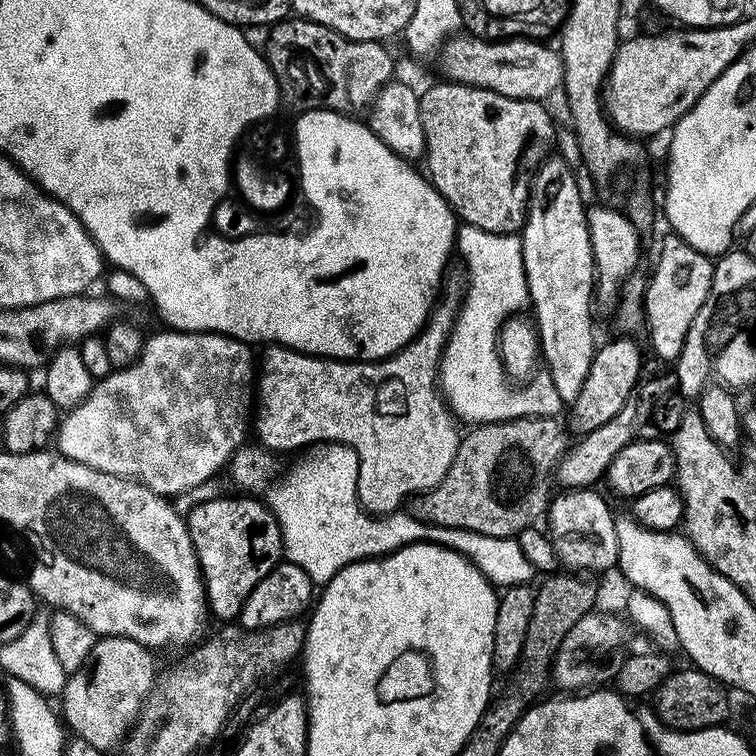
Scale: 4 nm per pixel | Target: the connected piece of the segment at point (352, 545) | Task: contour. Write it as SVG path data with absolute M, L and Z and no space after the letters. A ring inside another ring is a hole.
M328 444L313 452L316 453L294 465L288 473L285 471L266 492L266 503L280 527L283 559L306 570L313 585L330 583L343 568L359 560L377 559L417 543L438 544L465 556L490 584L498 588L528 584L532 582L532 576L535 577L535 569L527 561L519 541L513 537L494 538L458 527L438 527L422 523L410 512L402 510L387 516L374 516L360 505L360 463L356 451L345 444Z

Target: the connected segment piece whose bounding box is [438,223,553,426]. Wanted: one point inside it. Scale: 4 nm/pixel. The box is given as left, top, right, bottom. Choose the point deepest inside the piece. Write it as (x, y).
(471, 377)

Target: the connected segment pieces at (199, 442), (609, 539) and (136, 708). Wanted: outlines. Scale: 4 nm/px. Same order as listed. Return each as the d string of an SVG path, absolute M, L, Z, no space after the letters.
M163 330L157 336L149 335L144 342L144 348L140 356L132 365L118 368L109 376L93 383L89 394L79 405L67 413L68 416L60 424L56 432L56 444L61 456L70 458L74 462L82 462L94 470L102 470L106 474L125 476L128 480L137 480L150 490L154 490L159 496L173 498L179 492L188 492L199 484L204 484L216 471L223 469L232 455L240 448L245 447L244 440L244 399L249 399L250 385L254 380L254 356L253 349L243 340L235 340L232 336L219 336L216 332L178 332L175 330Z
M591 487L568 490L565 496L553 495L546 513L546 531L552 540L557 561L576 574L601 574L617 566L620 558L617 519L612 508Z
M99 637L94 647L87 649L83 664L69 675L72 677L65 682L64 693L60 696L59 711L70 732L72 727L71 735L90 742L90 746L94 746L101 754L108 754L111 748L119 749L131 732L132 725L140 717L140 709L143 708L148 691L156 681L158 667L156 668L156 660L152 656L155 656L153 649L142 646L130 638Z

